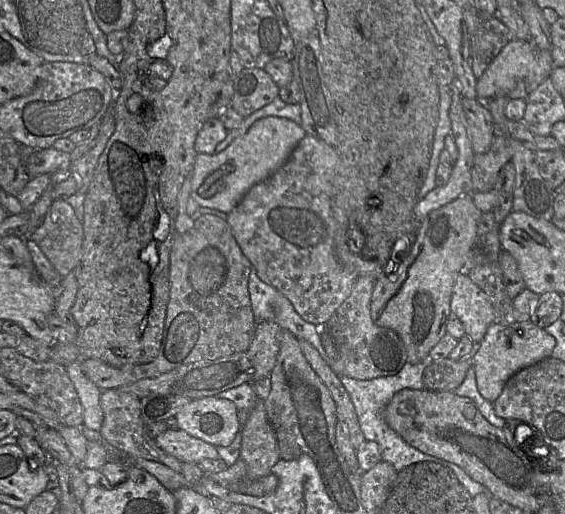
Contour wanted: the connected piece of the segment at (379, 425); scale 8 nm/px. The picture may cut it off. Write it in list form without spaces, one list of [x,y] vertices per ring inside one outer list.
[[[428,361],[418,364],[406,362],[401,370],[395,375],[367,380],[359,380],[342,375],[338,375],[338,377],[351,398],[365,439],[367,441],[374,441],[379,445],[383,461],[390,463],[397,472],[404,467],[419,461],[439,463],[449,468],[469,494],[474,497],[477,494],[486,492],[485,487],[471,479],[459,466],[438,457],[425,454],[406,443],[398,433],[389,427],[384,419],[384,410],[396,392],[404,388],[416,390],[425,388],[422,375],[427,365]]]

